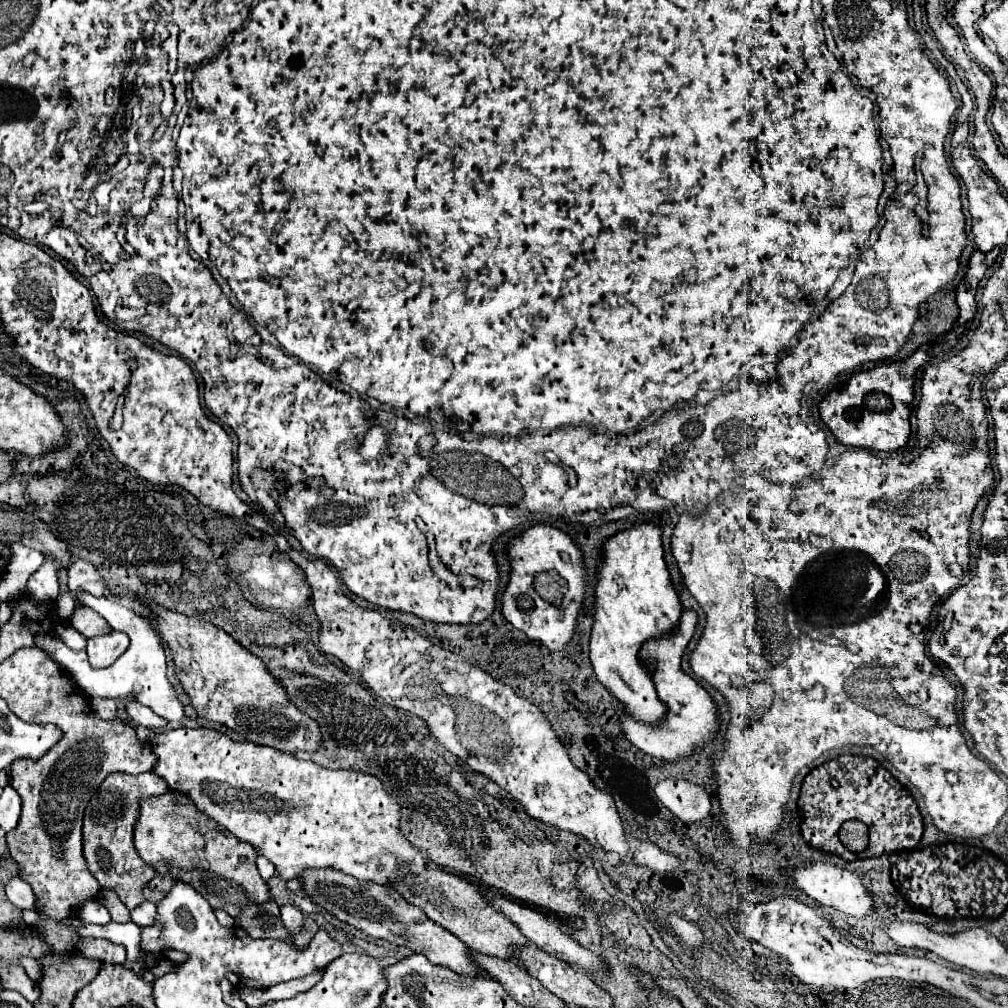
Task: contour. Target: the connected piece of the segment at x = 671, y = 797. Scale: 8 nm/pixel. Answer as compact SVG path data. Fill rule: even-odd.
M669 778L655 786L655 796L683 822L699 822L709 816L711 800L703 786Z

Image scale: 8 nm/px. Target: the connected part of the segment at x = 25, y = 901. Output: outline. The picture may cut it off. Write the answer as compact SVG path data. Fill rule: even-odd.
M11 878L7 884L5 884L5 894L9 901L17 908L34 909L35 896L33 896L33 890L27 882L23 882L21 878Z

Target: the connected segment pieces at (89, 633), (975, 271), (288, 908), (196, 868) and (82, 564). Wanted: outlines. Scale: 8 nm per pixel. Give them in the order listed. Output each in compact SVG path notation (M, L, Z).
M78 605L71 616L71 626L79 632L85 634L85 638L95 638L111 632L111 626L107 624L105 618L101 618L95 610L84 605Z
M995 248L991 252L979 252L979 250L975 250L971 254L971 258L969 258L969 268L967 268L967 274L965 274L963 282L969 288L977 288L979 280L983 278L985 270L989 268L989 264L993 264L993 260L997 258L997 254L999 254L999 248Z
M284 905L281 906L281 920L287 930L297 934L302 929L304 917L301 910L294 905Z
M169 792L159 798L143 798L133 842L139 858L149 862L157 874L195 886L213 908L221 908L231 916L239 914L251 902L271 900L269 886L255 866L257 852L253 846L233 838L233 834L217 826L217 822L199 812L185 794Z
M77 560L67 568L67 576L69 576L69 590L71 594L75 594L77 590L85 590L93 596L101 596L103 588L105 588L105 580L99 576L99 572L95 570L95 566L91 562L85 560Z

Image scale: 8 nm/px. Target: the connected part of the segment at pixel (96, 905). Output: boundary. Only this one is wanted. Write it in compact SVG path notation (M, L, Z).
M89 900L89 902L85 902L85 904L77 910L77 916L79 916L83 922L91 922L91 924L107 924L107 922L111 922L111 914L107 912L107 908L105 908L99 900Z

